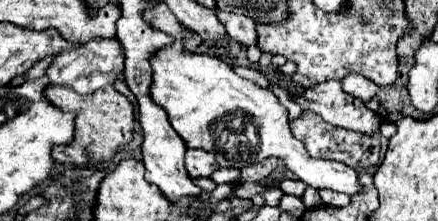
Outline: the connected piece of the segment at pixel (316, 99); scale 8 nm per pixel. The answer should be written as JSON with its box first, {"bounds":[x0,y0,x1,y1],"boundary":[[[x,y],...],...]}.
{"bounds":[293,81,379,135],"boundary":[[[339,81],[317,83],[315,87],[295,93],[293,101],[299,103],[301,109],[315,111],[335,127],[359,131],[365,135],[375,135],[379,131],[379,115],[367,109],[361,99],[347,95]]]}

